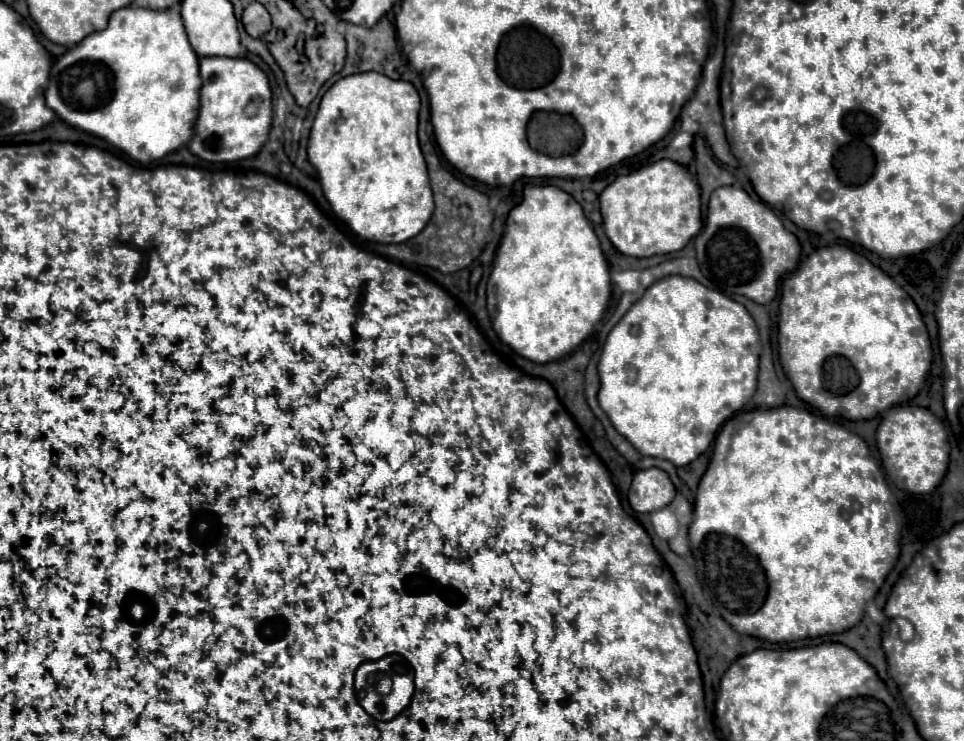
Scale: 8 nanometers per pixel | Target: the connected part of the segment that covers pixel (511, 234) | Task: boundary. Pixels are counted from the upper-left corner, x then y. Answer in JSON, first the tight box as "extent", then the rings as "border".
{"extent":[488,186,612,364],"border":[[[526,186],[522,202],[512,208],[488,280],[488,314],[498,338],[526,360],[548,364],[578,348],[603,318],[612,295],[610,267],[598,236],[580,204],[556,186]]]}

